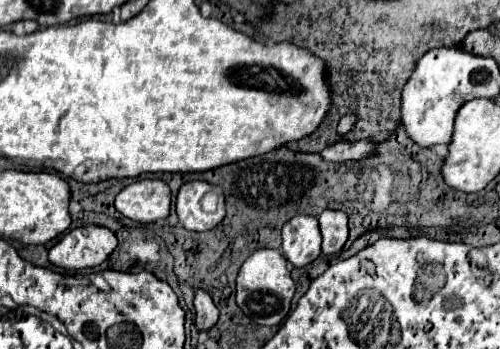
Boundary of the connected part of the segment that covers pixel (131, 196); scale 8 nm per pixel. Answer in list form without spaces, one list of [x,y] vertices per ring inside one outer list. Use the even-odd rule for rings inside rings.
[[[139,179],[115,197],[115,209],[139,223],[151,223],[169,215],[171,195],[161,179]]]

